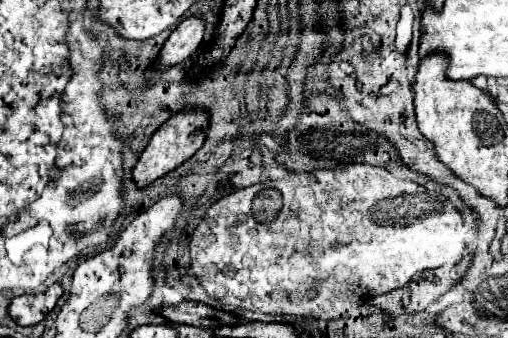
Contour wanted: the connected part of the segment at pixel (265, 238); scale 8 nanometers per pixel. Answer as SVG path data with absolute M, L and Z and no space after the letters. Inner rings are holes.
M349 163L301 175L293 173L281 183L265 185L277 189L283 197L283 209L271 223L255 223L251 203L261 185L251 185L215 201L189 241L191 275L199 279L209 297L227 307L331 321L345 317L351 303L359 305L365 299L399 289L415 273L453 265L471 249L471 231L465 229L461 213L449 201L433 199L421 185L393 177L385 167Z

